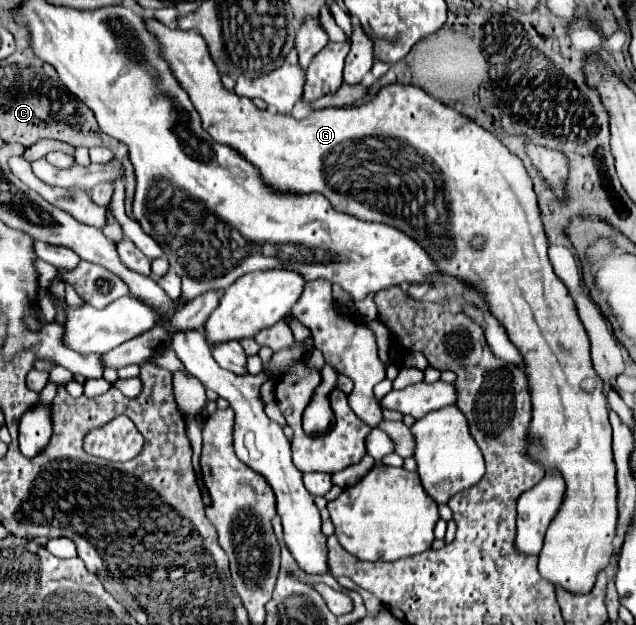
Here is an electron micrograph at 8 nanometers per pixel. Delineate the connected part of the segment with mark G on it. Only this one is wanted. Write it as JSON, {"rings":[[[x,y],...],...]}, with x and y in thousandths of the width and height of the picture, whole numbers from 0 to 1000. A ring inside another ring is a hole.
{"rings":[[[231,29],[231,45],[237,48],[237,54],[244,54],[250,74],[253,74],[253,90],[266,99],[269,112],[275,115],[275,125],[281,128],[281,134],[288,138],[288,144],[297,150],[307,176],[313,179],[316,192],[319,192],[319,205],[325,205],[325,211],[335,218],[338,227],[344,230],[357,230],[363,234],[369,243],[376,243],[385,256],[392,256],[392,262],[398,262],[407,275],[407,282],[414,282],[414,291],[429,301],[432,307],[458,307],[458,310],[489,310],[489,307],[502,307],[508,310],[520,330],[530,339],[542,339],[542,342],[555,342],[568,352],[580,352],[580,355],[602,355],[612,362],[621,362],[627,368],[634,368],[637,374],[643,374],[649,384],[656,384],[675,406],[678,413],[687,419],[687,426],[719,445],[728,445],[741,454],[747,454],[753,464],[759,464],[766,470],[766,483],[772,499],[785,509],[785,515],[794,522],[797,538],[803,541],[803,547],[816,557],[816,563],[825,573],[825,586],[829,586],[829,602],[832,602],[832,621],[835,621],[835,643],[838,643],[838,672],[835,672],[835,704],[844,704],[844,714],[835,714],[832,723],[854,739],[857,752],[879,752],[888,765],[892,774],[892,787],[888,787],[888,800],[885,810],[879,816],[879,822],[873,826],[873,832],[866,835],[860,858],[857,858],[857,874],[847,886],[847,918],[863,928],[866,934],[879,934],[895,947],[926,947],[929,938],[939,928],[939,918],[954,909],[961,886],[964,886],[964,861],[967,861],[967,848],[970,848],[970,774],[967,774],[967,739],[964,739],[964,723],[961,723],[961,678],[958,678],[958,650],[954,650],[954,637],[948,630],[948,611],[945,605],[936,598],[932,582],[929,582],[929,566],[926,566],[926,541],[923,531],[907,506],[907,493],[901,477],[892,467],[892,458],[873,442],[863,410],[860,410],[860,378],[854,371],[854,358],[847,349],[847,330],[844,330],[844,314],[838,307],[838,291],[819,259],[816,250],[803,246],[772,211],[766,211],[763,205],[750,202],[741,189],[734,189],[731,182],[712,176],[709,170],[693,166],[690,160],[681,160],[678,154],[671,154],[662,141],[646,138],[646,134],[612,134],[602,138],[580,163],[571,163],[568,170],[552,170],[552,173],[511,173],[511,176],[495,176],[489,179],[483,189],[461,189],[458,182],[426,182],[420,176],[407,176],[392,157],[373,154],[369,147],[360,147],[347,138],[347,125],[344,115],[325,83],[325,70],[322,64],[310,54],[310,51],[288,51],[288,48],[272,48],[253,35],[247,35],[244,29]],[[753,374],[763,381],[763,397],[759,400],[747,400],[741,397],[741,384],[744,378]],[[920,608],[932,608],[932,624],[923,627],[920,624]]]}

